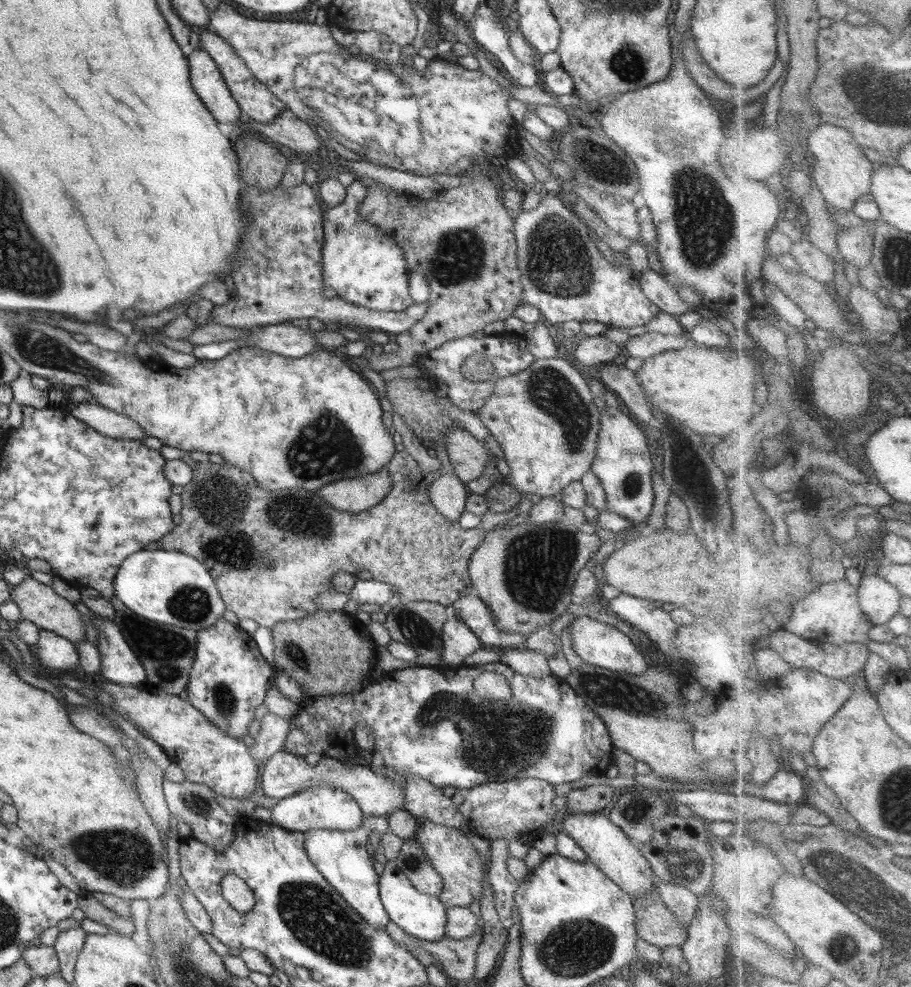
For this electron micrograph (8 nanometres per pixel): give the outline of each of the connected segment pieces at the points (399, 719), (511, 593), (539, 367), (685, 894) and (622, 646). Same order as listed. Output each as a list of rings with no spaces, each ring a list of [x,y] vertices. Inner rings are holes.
[[[490,662],[488,664],[482,664],[482,666],[468,667],[468,666],[455,666],[442,664],[434,667],[409,667],[402,670],[396,669],[396,671],[386,671],[380,678],[371,682],[367,688],[363,688],[361,691],[348,695],[336,695],[336,696],[318,696],[316,698],[307,698],[307,702],[299,704],[299,712],[289,720],[290,731],[283,747],[283,752],[292,754],[298,757],[306,757],[308,754],[318,754],[322,757],[332,758],[344,763],[356,764],[356,760],[361,754],[361,748],[359,748],[355,742],[354,730],[358,726],[368,726],[372,736],[374,737],[374,748],[370,750],[370,754],[379,755],[384,760],[384,766],[392,768],[394,772],[398,774],[418,774],[418,776],[431,782],[436,788],[444,788],[446,786],[454,786],[458,790],[470,790],[472,787],[486,784],[487,782],[502,782],[507,780],[521,779],[521,778],[537,778],[546,781],[550,784],[564,784],[564,782],[574,782],[574,780],[580,780],[583,776],[589,776],[591,774],[603,774],[604,764],[609,761],[609,757],[613,750],[610,733],[604,722],[600,719],[599,715],[596,715],[595,711],[592,711],[582,698],[568,685],[565,680],[562,680],[554,675],[547,678],[532,678],[530,676],[523,676],[517,674],[512,670],[510,666],[502,662]],[[496,672],[501,676],[504,676],[512,690],[512,697],[506,701],[493,701],[489,702],[482,699],[479,695],[475,694],[473,690],[473,680],[476,676],[482,673]]]
[[[524,521],[515,526],[502,525],[498,529],[487,531],[484,541],[470,557],[468,572],[474,593],[488,605],[494,623],[500,627],[500,632],[530,635],[538,628],[550,625],[553,620],[565,613],[571,602],[575,601],[571,590],[578,573],[586,567],[586,563],[603,542],[596,532],[579,529],[567,521],[544,524]]]
[[[560,357],[535,359],[526,370],[508,376],[498,377],[495,381],[494,393],[492,393],[492,395],[488,397],[486,403],[479,408],[477,414],[504,451],[505,460],[501,466],[510,472],[511,483],[508,484],[512,485],[518,492],[530,493],[543,498],[560,495],[563,492],[564,487],[567,487],[571,482],[579,481],[580,478],[590,470],[591,464],[596,458],[598,431],[600,431],[600,411],[593,403],[594,400],[589,391],[588,383],[589,377],[584,375],[579,366]]]
[[[657,880],[655,890],[664,902],[664,905],[678,915],[678,919],[682,921],[682,925],[688,928],[692,923],[692,917],[698,913],[698,895],[694,894],[688,888],[678,886],[670,881]]]
[[[585,615],[574,618],[568,627],[572,637],[572,647],[586,664],[634,676],[644,674],[650,666],[642,652],[636,648],[636,643],[632,643],[629,636],[622,633],[621,629]]]

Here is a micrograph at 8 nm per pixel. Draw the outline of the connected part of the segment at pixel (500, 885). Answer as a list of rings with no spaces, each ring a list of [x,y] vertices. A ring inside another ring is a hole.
[[[506,838],[488,839],[490,843],[489,882],[493,889],[495,909],[504,928],[509,929],[514,924],[512,909],[515,907],[514,894],[520,884],[507,869],[506,859],[510,856]]]

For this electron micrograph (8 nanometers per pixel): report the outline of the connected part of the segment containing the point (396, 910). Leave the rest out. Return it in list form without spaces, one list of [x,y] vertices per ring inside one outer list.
[[[395,861],[384,865],[378,882],[379,895],[389,920],[397,924],[406,934],[428,942],[436,942],[446,937],[447,909],[440,897],[416,890],[412,881],[396,866]]]

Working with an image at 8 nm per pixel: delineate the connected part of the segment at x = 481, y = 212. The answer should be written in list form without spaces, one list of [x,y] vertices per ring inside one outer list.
[[[472,171],[460,179],[457,186],[443,189],[434,199],[401,195],[396,191],[383,189],[376,184],[368,186],[368,197],[359,205],[359,214],[367,222],[382,230],[404,251],[404,259],[410,273],[418,271],[430,287],[428,312],[420,322],[416,322],[406,333],[396,334],[398,350],[394,354],[382,353],[359,362],[370,370],[380,372],[399,366],[414,364],[417,358],[452,340],[458,340],[483,330],[486,324],[505,320],[512,316],[514,309],[526,302],[520,282],[516,238],[514,237],[514,215],[502,205],[501,185],[484,171]]]

